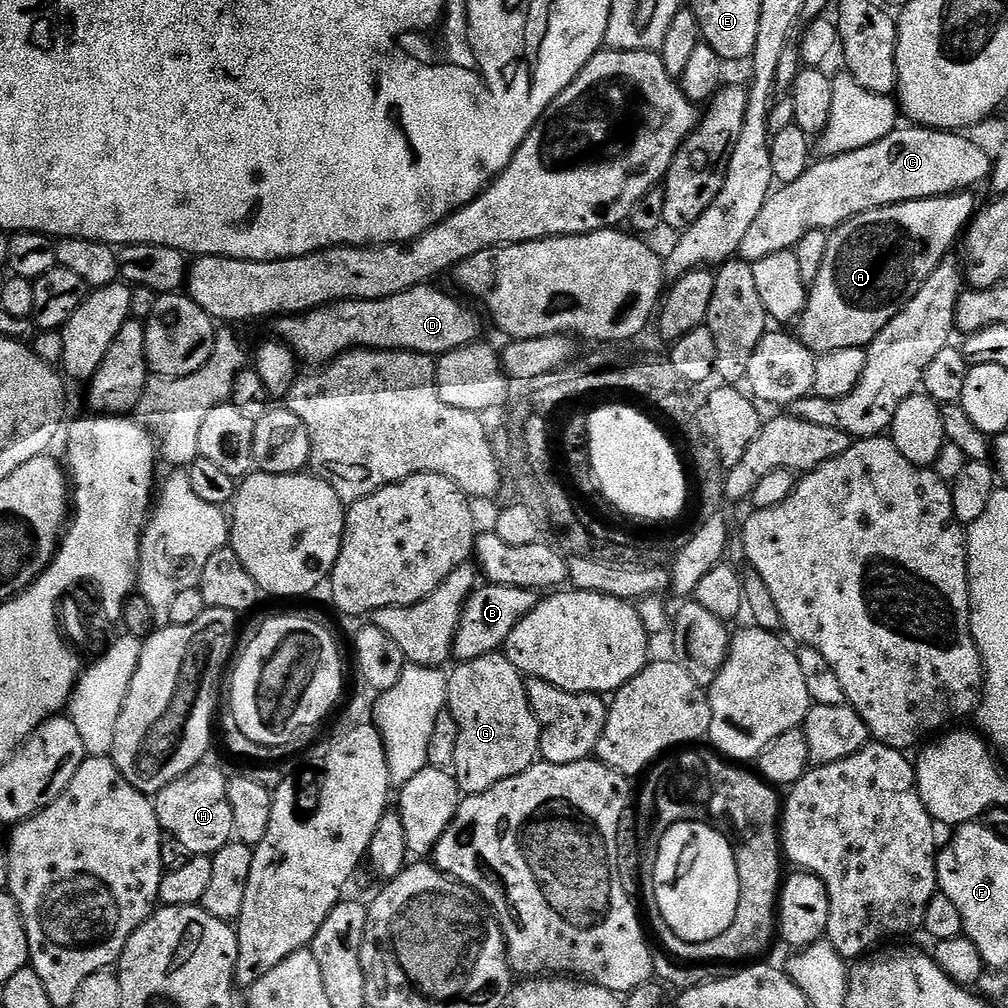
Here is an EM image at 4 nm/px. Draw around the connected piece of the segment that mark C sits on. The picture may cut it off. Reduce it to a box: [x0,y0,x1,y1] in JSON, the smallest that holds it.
[738,126,993,261]

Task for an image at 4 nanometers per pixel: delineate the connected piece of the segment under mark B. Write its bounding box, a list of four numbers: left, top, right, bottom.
[452,583,541,662]

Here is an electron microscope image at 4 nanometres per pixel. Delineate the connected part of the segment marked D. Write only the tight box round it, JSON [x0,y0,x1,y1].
[275,284,481,366]

